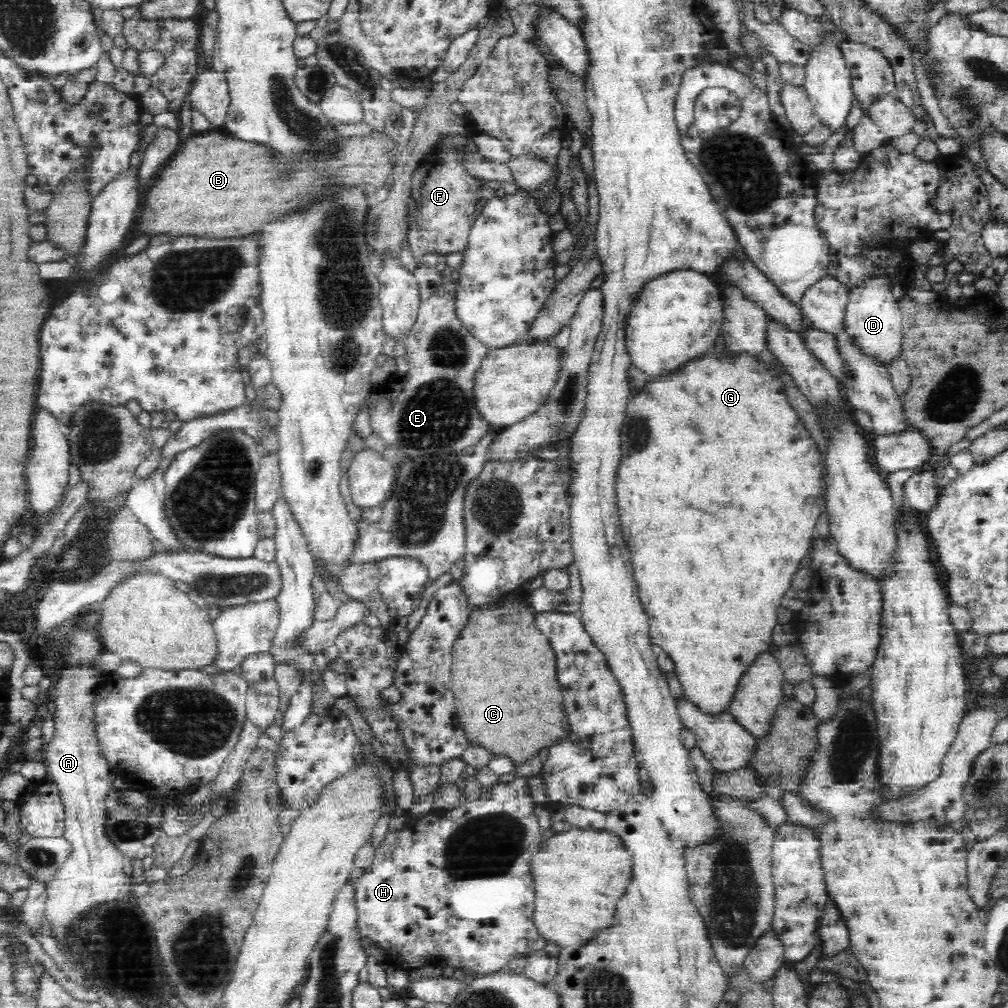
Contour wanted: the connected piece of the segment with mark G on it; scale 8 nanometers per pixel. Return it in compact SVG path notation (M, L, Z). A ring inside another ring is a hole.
M742 350L738 354L724 352L722 356L708 352L686 362L676 372L664 374L654 380L649 377L642 387L633 390L621 423L620 452L621 460L614 474L614 498L618 507L620 529L631 554L639 599L650 618L651 643L660 646L670 655L676 664L674 674L680 680L683 694L696 706L711 712L728 710L740 676L756 658L756 654L766 652L770 646L770 632L774 624L777 624L776 608L784 603L782 597L791 586L792 576L797 571L800 560L808 552L818 517L823 513L820 481L823 467L818 445L788 404L784 386L775 369ZM806 498L814 498L814 502L806 504Z

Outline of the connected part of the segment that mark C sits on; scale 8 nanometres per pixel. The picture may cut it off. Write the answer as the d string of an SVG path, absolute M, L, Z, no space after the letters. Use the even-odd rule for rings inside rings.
M513 599L500 606L493 601L471 608L468 626L462 630L460 638L456 638L452 654L455 707L468 740L485 746L493 755L509 756L516 765L537 756L542 748L549 747L558 738L568 736L570 730L562 706L562 690L556 680L556 654L550 639L538 628L535 614L531 605ZM502 654L506 654L506 660L510 658L510 664L518 662L518 666L498 666Z

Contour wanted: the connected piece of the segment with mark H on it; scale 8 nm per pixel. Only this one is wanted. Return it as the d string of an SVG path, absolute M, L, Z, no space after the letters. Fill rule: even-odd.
M515 777L511 782L496 784L494 796L492 796L492 787L489 787L488 792L484 792L482 798L478 798L474 802L466 801L466 804L447 811L431 811L406 828L386 832L382 844L375 850L372 864L364 869L364 874L360 878L353 881L354 901L357 907L356 924L360 937L370 938L378 948L384 951L389 967L410 971L414 970L416 966L422 967L430 964L441 968L452 966L452 968L464 968L468 973L474 972L477 977L504 970L505 968L502 966L507 965L512 958L528 956L534 950L545 949L547 941L540 936L536 925L532 922L535 903L528 862L540 842L538 819L532 813L534 805L529 796L526 777Z

